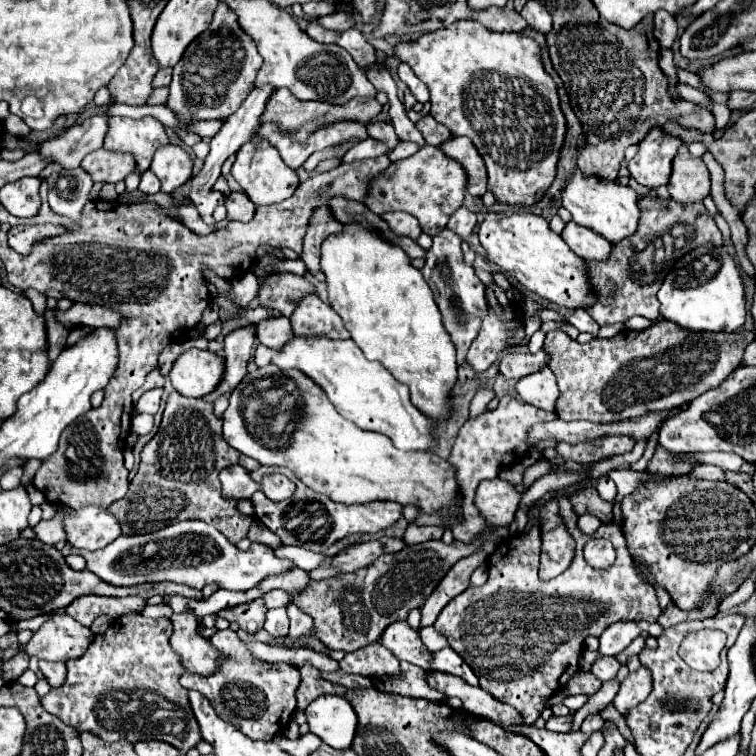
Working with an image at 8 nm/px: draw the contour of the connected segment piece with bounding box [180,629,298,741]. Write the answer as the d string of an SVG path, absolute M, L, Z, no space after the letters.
M232 629L214 633L210 637L210 643L220 653L218 671L214 671L208 677L184 673L180 677L180 685L208 697L216 715L222 721L232 723L250 739L270 741L274 735L284 731L296 711L294 693L298 689L298 669L294 665L280 661L270 665L256 659Z

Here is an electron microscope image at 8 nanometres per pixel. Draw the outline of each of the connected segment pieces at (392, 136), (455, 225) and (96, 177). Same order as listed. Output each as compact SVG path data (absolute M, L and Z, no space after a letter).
M370 121L370 123L366 123L366 129L368 129L370 137L374 137L374 139L386 143L386 145L390 145L390 149L394 149L400 143L398 137L396 137L396 133L394 133L394 127L390 123Z
M464 205L458 207L452 215L450 215L450 221L448 221L448 227L458 233L462 239L468 239L472 229L476 225L476 215L472 211L468 211Z
M98 149L86 155L80 167L94 183L118 183L134 173L134 159L126 153L106 153L106 149Z

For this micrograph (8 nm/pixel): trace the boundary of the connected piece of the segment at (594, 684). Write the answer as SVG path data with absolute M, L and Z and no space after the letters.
M578 671L570 677L570 681L566 683L564 687L564 693L566 695L578 695L578 693L584 693L584 695L594 695L598 689L600 689L600 681L592 675L592 673L584 673L584 671Z

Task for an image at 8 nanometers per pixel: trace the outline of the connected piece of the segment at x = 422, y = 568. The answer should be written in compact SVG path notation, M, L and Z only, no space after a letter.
M494 527L478 537L474 545L458 545L458 541L454 545L446 545L444 541L406 545L402 551L382 555L372 565L354 573L344 573L330 581L310 581L304 591L294 595L294 601L314 619L316 637L328 649L354 653L376 643L390 623L406 621L412 609L420 609L458 559L476 551L484 541L502 541L509 535L507 527Z

